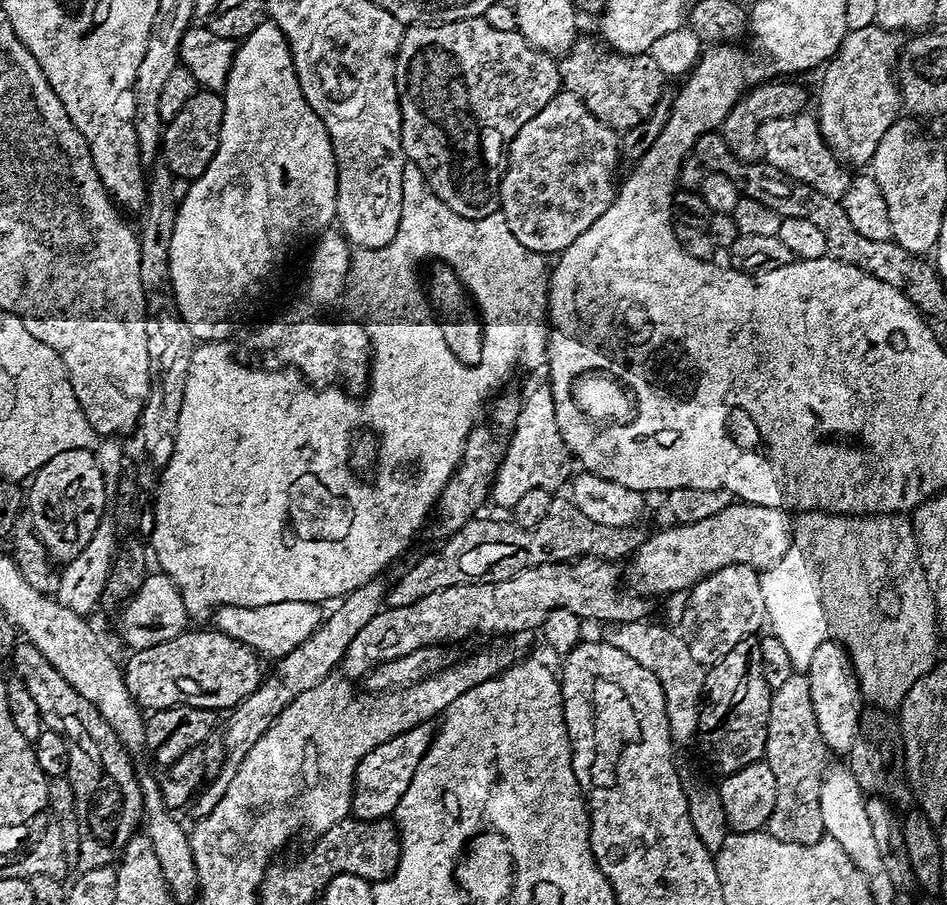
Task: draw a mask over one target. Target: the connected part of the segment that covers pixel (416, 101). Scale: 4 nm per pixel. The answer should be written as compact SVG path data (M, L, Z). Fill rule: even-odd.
M483 18L459 20L449 24L413 24L400 37L400 49L396 55L396 89L400 95L400 144L404 147L405 157L418 170L422 170L424 180L435 196L440 197L450 210L459 216L477 220L483 216L491 216L497 211L500 194L500 180L504 177L504 166L508 163L508 145L512 143L514 134L542 110L542 106L549 104L557 92L562 88L562 77L554 59L551 60L544 52L536 49L535 43L529 42L519 31L507 32L494 30L494 26L487 24Z

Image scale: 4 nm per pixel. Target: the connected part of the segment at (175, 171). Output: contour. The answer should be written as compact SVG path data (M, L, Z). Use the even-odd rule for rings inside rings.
M198 90L188 99L186 106L182 106L182 110L178 110L178 114L168 121L162 141L162 157L174 177L191 182L203 174L206 166L210 166L210 158L214 158L218 150L223 117L223 95Z

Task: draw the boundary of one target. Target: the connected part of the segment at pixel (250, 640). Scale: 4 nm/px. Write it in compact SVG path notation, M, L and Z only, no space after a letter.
M274 602L273 604L258 607L230 607L224 605L215 609L212 618L216 622L214 626L217 631L242 642L263 659L279 660L292 652L296 646L306 641L320 627L326 617L326 610L323 610L323 608L325 607L318 602L315 604L310 602Z

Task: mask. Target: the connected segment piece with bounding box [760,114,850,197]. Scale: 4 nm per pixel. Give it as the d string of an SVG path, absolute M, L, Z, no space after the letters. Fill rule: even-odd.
M808 115L778 118L766 122L761 127L760 141L764 147L764 160L774 165L780 172L787 172L796 180L814 185L827 196L839 197L847 192L850 175L848 176L847 170L832 157L832 152L828 149L823 134L820 133L821 125L818 123L817 117Z

